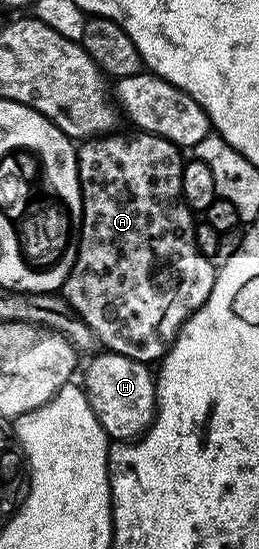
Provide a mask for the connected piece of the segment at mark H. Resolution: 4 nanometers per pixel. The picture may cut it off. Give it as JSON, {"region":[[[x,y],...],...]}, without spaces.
{"region":[[[96,352],[89,358],[92,359],[84,370],[82,385],[94,416],[98,416],[98,424],[102,424],[109,439],[122,442],[139,439],[156,418],[156,379],[153,371],[148,371],[149,363],[111,352]]]}

